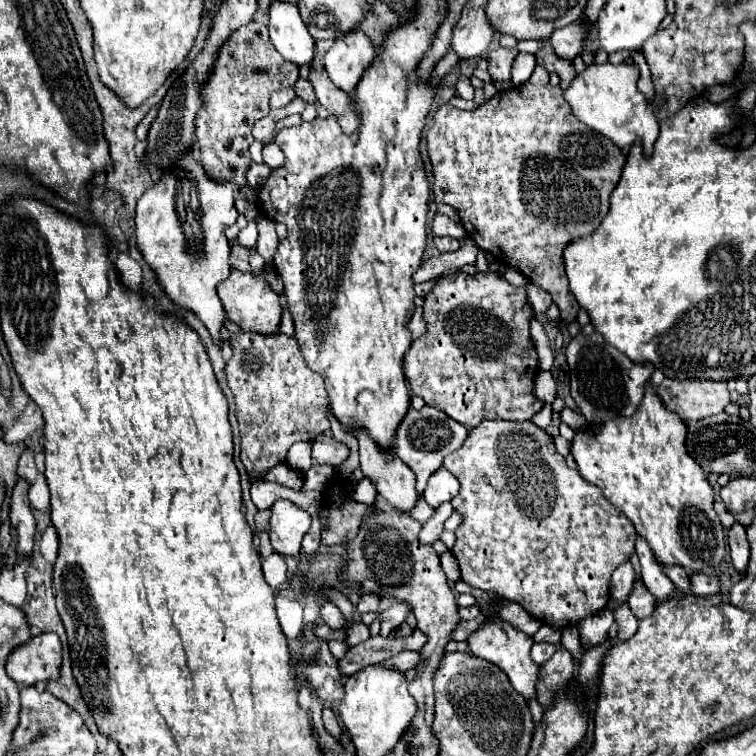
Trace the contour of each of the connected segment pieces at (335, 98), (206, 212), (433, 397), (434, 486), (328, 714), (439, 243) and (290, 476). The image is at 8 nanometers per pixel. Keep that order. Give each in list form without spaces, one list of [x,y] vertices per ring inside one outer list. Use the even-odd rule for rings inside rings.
[[[333,40],[316,41],[316,60],[312,60],[312,72],[310,72],[310,82],[314,86],[318,102],[338,118],[338,124],[344,134],[356,134],[360,130],[360,120],[358,112],[354,106],[354,100],[344,94],[340,88],[332,84],[332,80],[326,74],[324,68],[324,56],[332,48]]]
[[[186,154],[172,172],[160,174],[160,182],[146,190],[136,206],[136,244],[146,264],[154,270],[158,284],[172,304],[194,312],[216,344],[224,344],[224,306],[216,286],[232,272],[232,246],[224,236],[224,226],[238,218],[234,208],[234,184],[214,184],[200,162]]]
[[[452,272],[446,276],[440,276],[438,284],[432,288],[425,296],[423,305],[424,320],[428,324],[426,334],[422,334],[420,338],[416,338],[410,346],[410,350],[404,356],[404,374],[406,374],[406,382],[412,390],[414,396],[420,396],[428,406],[436,406],[438,410],[446,412],[452,420],[464,424],[466,428],[476,428],[482,420],[512,420],[512,422],[526,422],[532,420],[532,416],[542,408],[540,400],[536,400],[536,396],[532,396],[532,384],[534,384],[534,376],[538,372],[538,358],[536,358],[536,350],[530,338],[530,328],[528,328],[528,320],[534,316],[528,298],[526,298],[526,288],[514,288],[512,284],[508,284],[508,280],[504,276],[498,276],[494,272],[478,272],[478,274],[466,274],[466,272]],[[462,310],[464,310],[464,334],[460,334],[460,318],[462,318]]]
[[[440,468],[436,474],[432,474],[426,490],[422,492],[424,500],[434,508],[444,502],[450,502],[456,494],[458,494],[458,480],[446,468]]]
[[[324,708],[324,726],[332,736],[336,736],[336,738],[340,736],[340,724],[338,724],[338,720],[330,708]]]
[[[434,238],[434,246],[440,252],[456,252],[460,248],[460,242],[452,240],[452,238]]]
[[[278,464],[276,468],[264,472],[264,476],[250,476],[250,482],[258,482],[258,480],[262,480],[262,482],[278,482],[278,484],[294,488],[296,491],[300,491],[303,486],[302,476],[296,470],[288,468],[286,464]]]

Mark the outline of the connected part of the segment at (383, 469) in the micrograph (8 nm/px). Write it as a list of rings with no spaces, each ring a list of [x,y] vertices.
[[[358,432],[356,438],[358,438],[358,444],[360,444],[360,468],[362,468],[364,476],[368,476],[374,482],[378,494],[394,510],[408,514],[420,500],[420,492],[416,490],[416,476],[414,476],[414,472],[396,454],[380,452],[380,448],[374,444],[374,440],[366,432]]]

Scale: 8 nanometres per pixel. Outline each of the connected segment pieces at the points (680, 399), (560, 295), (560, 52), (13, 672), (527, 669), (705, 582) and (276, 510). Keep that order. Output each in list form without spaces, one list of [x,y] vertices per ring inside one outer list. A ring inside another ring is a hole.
[[[670,380],[656,388],[662,404],[676,412],[684,422],[714,416],[730,402],[726,382],[714,380]]]
[[[536,66],[526,84],[498,92],[472,112],[442,104],[428,130],[428,156],[434,174],[434,202],[452,206],[468,236],[484,252],[526,274],[534,286],[552,296],[554,304],[560,308],[562,320],[572,322],[580,306],[568,288],[562,250],[570,240],[588,236],[596,230],[608,214],[610,194],[626,164],[622,150],[606,136],[578,122],[562,90],[550,86],[548,72]]]
[[[578,20],[576,24],[568,24],[564,28],[558,28],[550,36],[550,44],[552,44],[552,48],[554,48],[554,52],[556,52],[558,58],[572,60],[576,54],[582,52],[584,36],[586,36],[586,28]]]
[[[52,632],[38,634],[16,646],[6,662],[6,672],[16,684],[34,686],[58,678],[62,662],[60,638]]]
[[[486,616],[486,622],[468,638],[468,644],[470,644],[470,652],[474,656],[496,664],[510,678],[514,690],[518,694],[522,694],[526,700],[530,700],[536,694],[536,682],[538,682],[540,666],[530,658],[530,648],[534,644],[530,636],[526,636],[524,632],[514,630],[510,624],[506,624],[498,618]]]
[[[694,572],[690,574],[690,580],[692,580],[692,592],[698,596],[712,596],[720,592],[720,580],[714,574]]]
[[[276,500],[270,508],[270,542],[274,552],[296,558],[302,536],[310,528],[310,514],[298,510],[289,500]]]

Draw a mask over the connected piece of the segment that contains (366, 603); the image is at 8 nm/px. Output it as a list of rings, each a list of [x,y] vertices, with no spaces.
[[[362,594],[360,602],[356,604],[356,610],[358,610],[360,614],[378,612],[378,610],[380,610],[380,598],[378,598],[378,596],[372,596],[372,594]]]

